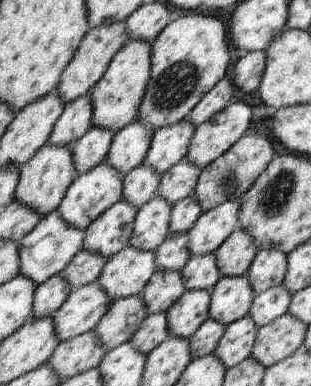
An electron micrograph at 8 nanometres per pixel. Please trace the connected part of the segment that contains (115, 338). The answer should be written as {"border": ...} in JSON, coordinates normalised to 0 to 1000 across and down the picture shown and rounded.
{"border":[[[453,764],[357,782],[350,806],[302,852],[318,894],[357,909],[418,886],[473,819]]]}

